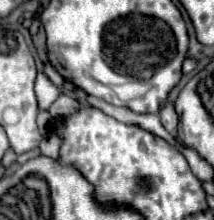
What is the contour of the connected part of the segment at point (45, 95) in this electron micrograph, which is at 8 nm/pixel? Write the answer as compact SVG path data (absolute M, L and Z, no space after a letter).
M40 73L38 75L38 79L36 79L36 99L38 99L38 109L40 111L48 111L48 107L56 101L56 97L58 97L60 93L58 93L58 89L50 83L50 79L44 75L44 73Z

